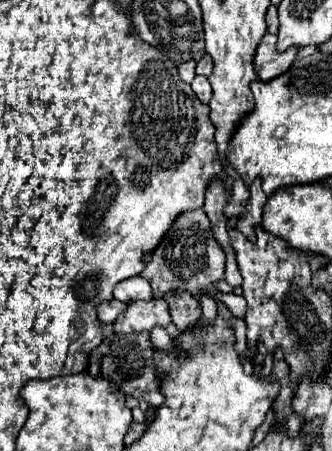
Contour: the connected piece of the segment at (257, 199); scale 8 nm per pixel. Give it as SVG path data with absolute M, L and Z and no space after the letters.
M253 180L251 186L249 186L249 190L251 190L251 198L245 204L245 212L239 216L237 228L249 240L255 240L255 226L261 224L261 214L263 214L263 206L265 206L267 194L261 188L261 180Z

